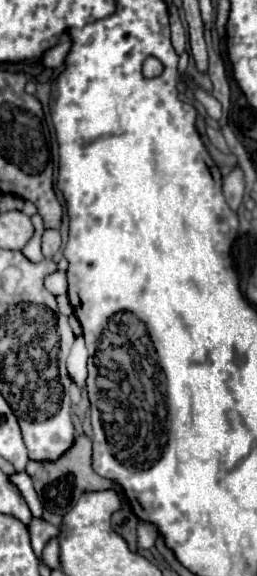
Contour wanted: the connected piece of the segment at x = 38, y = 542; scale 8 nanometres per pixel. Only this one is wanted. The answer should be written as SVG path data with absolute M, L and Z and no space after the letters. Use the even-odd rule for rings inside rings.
M32 517L28 529L30 529L30 537L32 537L32 549L34 549L34 553L36 553L38 557L42 555L44 545L46 545L52 537L60 534L57 527L50 525L50 523L44 521L44 519L36 519L36 517Z

